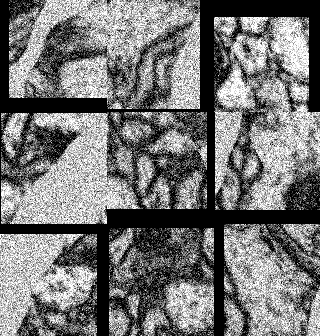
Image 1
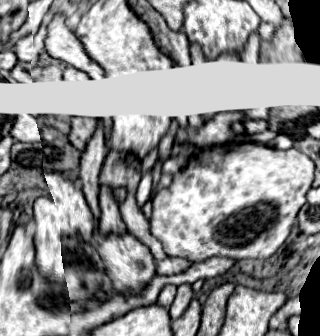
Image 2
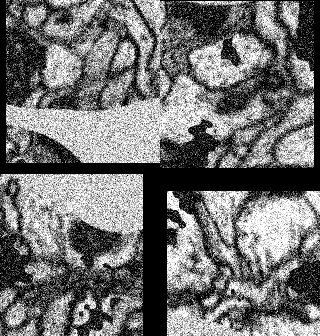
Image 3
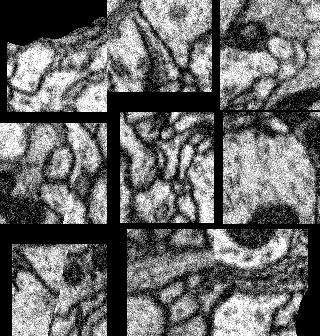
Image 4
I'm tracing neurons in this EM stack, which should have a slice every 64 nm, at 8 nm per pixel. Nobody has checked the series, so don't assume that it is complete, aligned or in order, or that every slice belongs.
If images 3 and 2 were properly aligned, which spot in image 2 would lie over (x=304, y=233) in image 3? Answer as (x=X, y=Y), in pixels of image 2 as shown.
(x=253, y=33)

